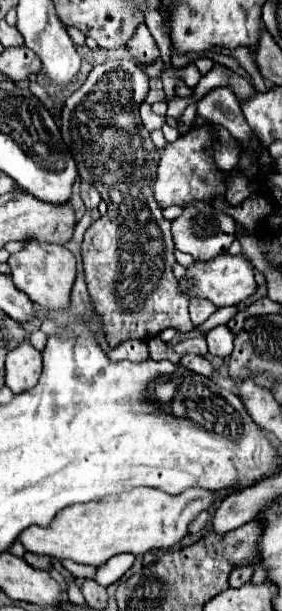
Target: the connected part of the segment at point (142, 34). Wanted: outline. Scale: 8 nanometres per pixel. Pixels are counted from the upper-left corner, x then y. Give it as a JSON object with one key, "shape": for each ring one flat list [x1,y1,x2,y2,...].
{"shape":[[146,25,136,29,134,37,128,43,128,49,130,49,130,53,132,53,132,57,136,61,142,61,142,63,146,61,146,65,154,63,156,59,160,59,160,51,156,47,156,41,152,39,150,31,146,29]]}

